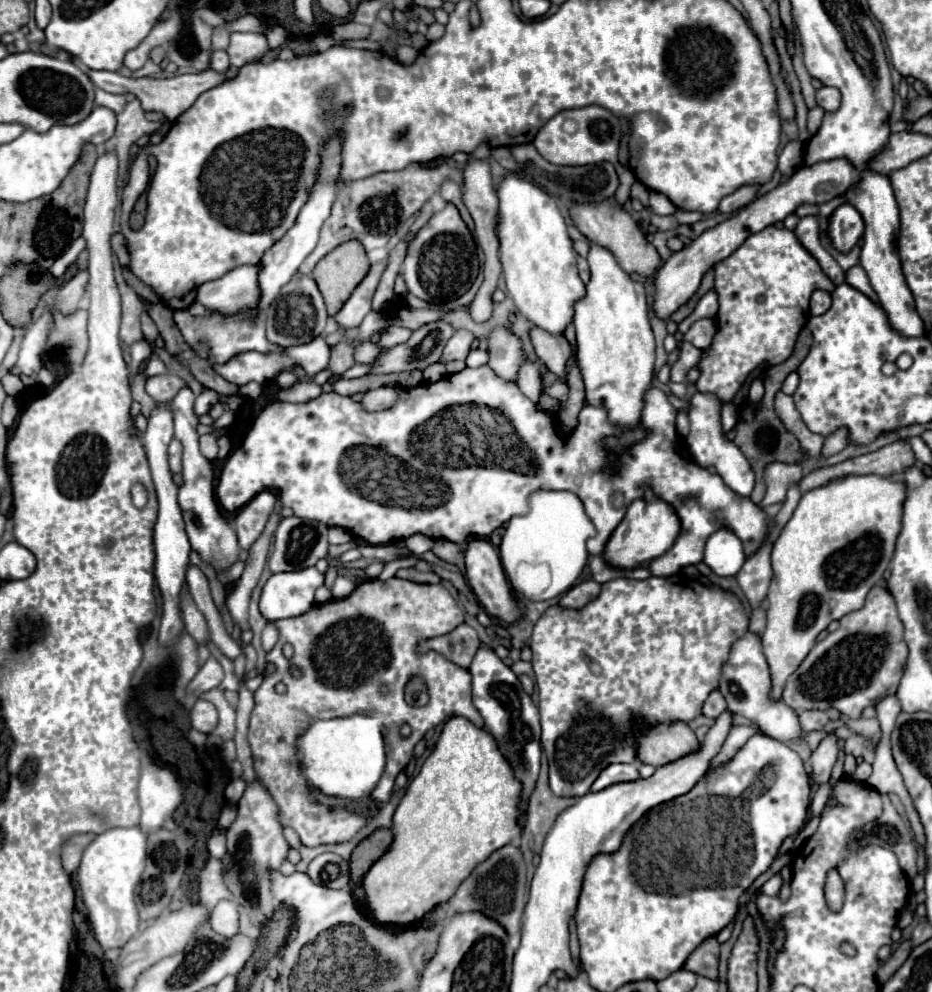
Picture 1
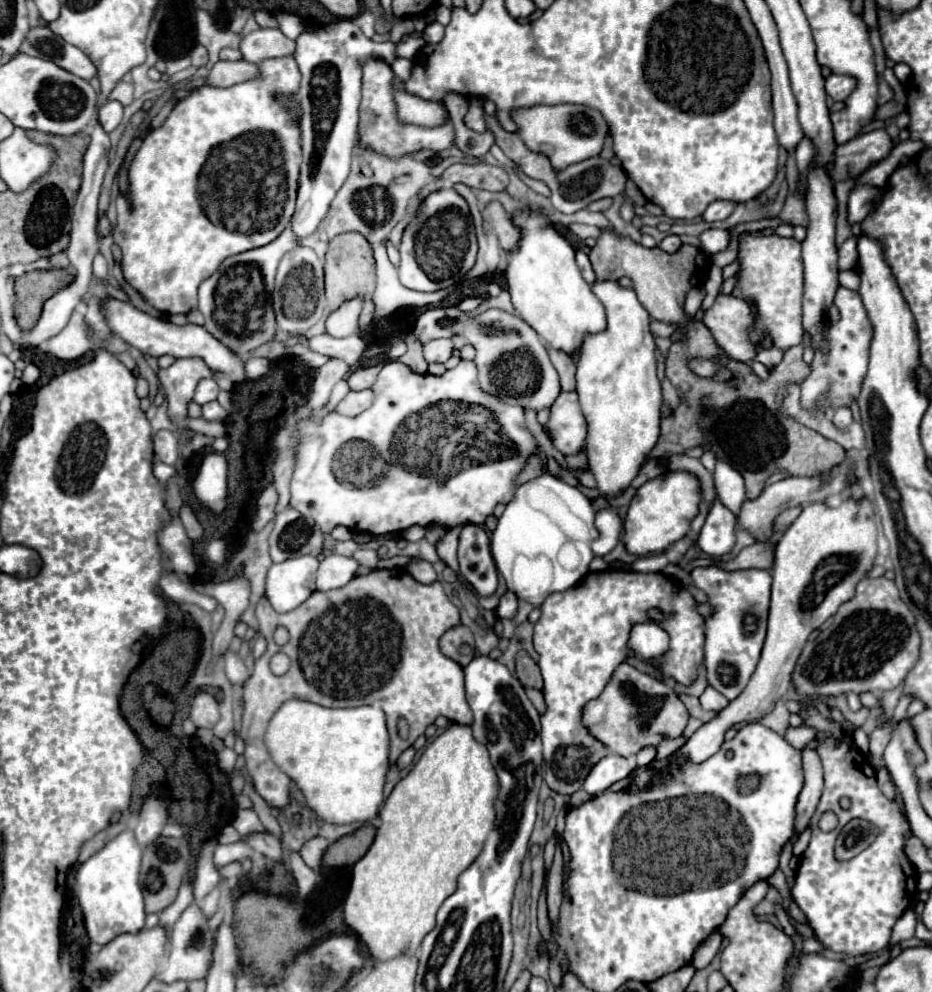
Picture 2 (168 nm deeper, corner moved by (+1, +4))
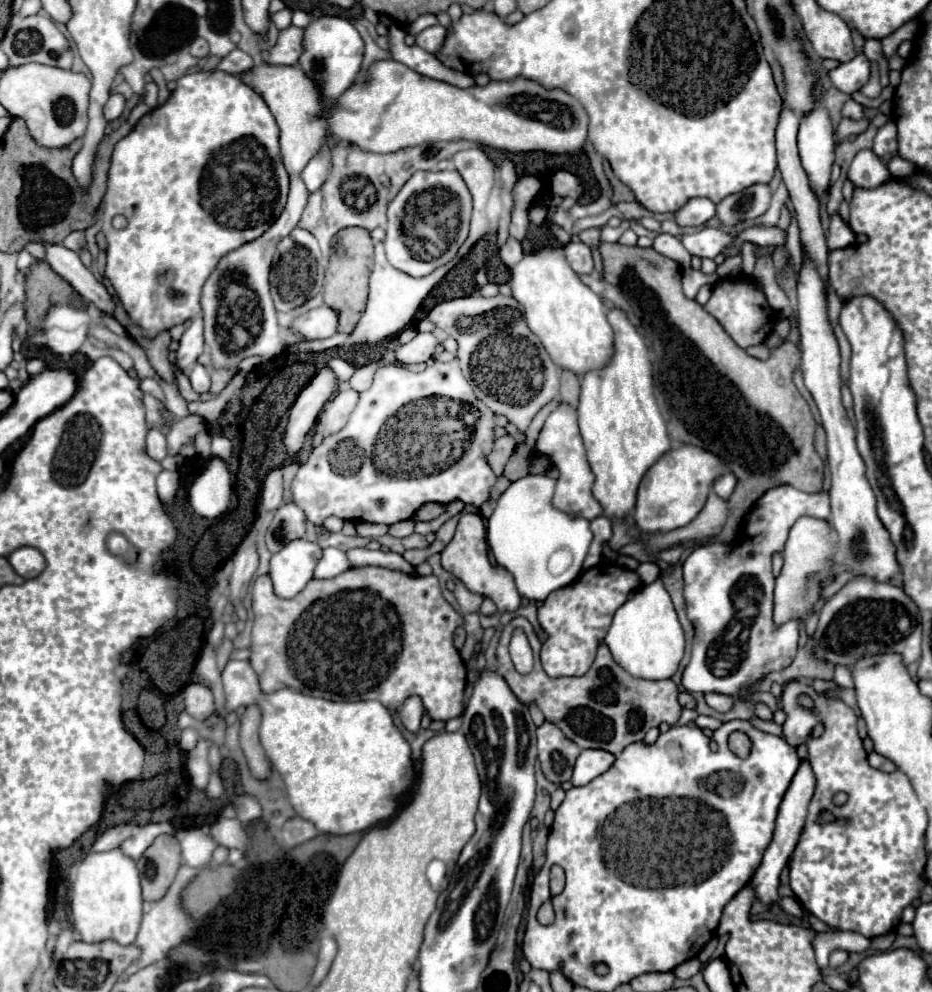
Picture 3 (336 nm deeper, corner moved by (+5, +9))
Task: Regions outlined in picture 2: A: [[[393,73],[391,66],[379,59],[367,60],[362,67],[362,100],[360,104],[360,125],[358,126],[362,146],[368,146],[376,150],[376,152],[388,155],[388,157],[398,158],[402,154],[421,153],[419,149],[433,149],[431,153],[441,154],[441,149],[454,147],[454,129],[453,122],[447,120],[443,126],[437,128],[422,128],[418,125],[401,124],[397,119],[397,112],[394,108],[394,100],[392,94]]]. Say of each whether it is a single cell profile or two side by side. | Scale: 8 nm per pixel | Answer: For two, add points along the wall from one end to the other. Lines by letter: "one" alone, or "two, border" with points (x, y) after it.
A: one

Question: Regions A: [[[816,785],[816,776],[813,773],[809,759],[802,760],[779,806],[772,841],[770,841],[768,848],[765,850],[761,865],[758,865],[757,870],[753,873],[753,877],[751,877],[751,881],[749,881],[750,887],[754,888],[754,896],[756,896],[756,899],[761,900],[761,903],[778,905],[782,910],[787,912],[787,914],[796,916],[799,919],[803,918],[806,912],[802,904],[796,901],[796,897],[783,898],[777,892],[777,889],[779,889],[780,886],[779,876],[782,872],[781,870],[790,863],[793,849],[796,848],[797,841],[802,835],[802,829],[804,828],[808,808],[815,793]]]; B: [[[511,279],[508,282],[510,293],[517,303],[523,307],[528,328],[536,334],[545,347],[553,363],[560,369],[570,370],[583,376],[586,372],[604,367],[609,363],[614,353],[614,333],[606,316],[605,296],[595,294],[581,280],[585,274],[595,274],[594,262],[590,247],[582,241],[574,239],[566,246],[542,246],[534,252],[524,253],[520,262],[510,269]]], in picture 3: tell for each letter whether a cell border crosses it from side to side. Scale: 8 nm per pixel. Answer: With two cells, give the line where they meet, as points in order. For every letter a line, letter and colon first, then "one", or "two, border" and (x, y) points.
A: one
B: two, border (564, 247), (563, 252), (569, 266), (577, 274), (583, 276)

